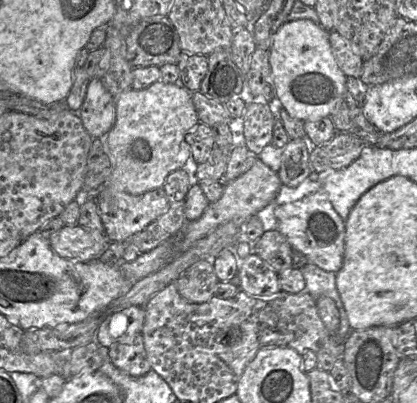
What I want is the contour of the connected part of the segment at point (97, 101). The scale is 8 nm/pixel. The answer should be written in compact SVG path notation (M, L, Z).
M101 79L90 80L77 114L91 137L101 138L110 132L116 118L115 97L106 89Z

